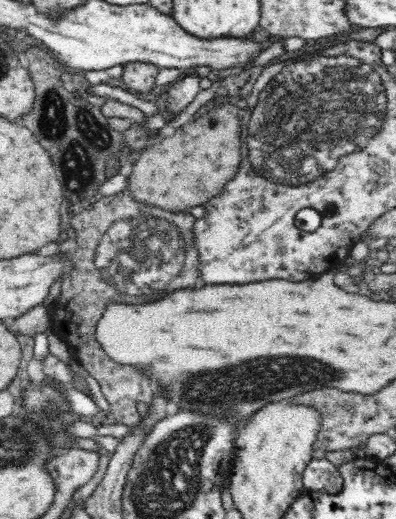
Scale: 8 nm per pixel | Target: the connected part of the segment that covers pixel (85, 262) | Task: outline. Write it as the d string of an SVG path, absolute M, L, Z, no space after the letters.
M125 187L112 196L99 195L92 201L83 204L83 211L71 214L71 229L75 231L77 248L68 255L72 265L61 277L59 297L48 310L52 329L63 339L72 355L81 367L97 381L101 393L109 403L113 419L123 425L135 425L140 419L137 403L151 403L153 393L158 389L158 383L153 377L139 369L137 365L123 365L113 361L103 353L99 340L95 336L97 321L105 313L109 303L127 303L127 305L145 305L157 299L167 297L179 289L195 289L200 283L199 252L194 242L193 217L188 211L168 210L158 205L140 202L131 193L131 188Z

